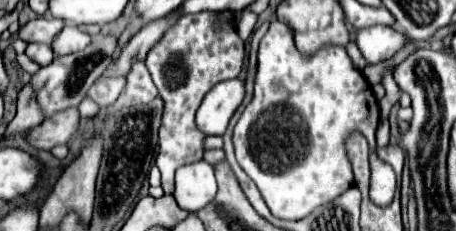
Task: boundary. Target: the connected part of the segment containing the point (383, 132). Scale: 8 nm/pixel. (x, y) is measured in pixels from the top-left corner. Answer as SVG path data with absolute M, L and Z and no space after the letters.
M380 115L381 124L378 126L376 132L376 143L378 147L384 147L389 144L390 140L390 126L389 115Z

